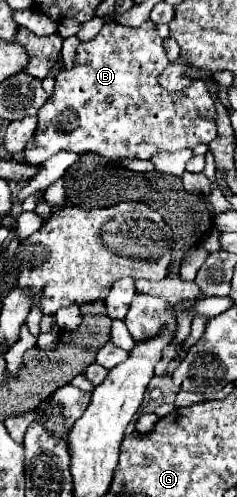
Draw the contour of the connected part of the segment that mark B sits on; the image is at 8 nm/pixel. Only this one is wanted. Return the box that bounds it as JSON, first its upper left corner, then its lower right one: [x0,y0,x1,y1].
[24,20,216,162]

